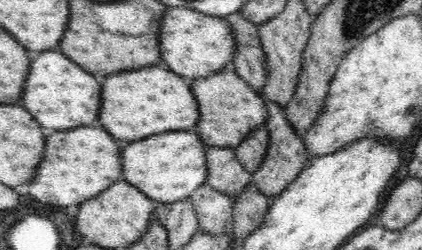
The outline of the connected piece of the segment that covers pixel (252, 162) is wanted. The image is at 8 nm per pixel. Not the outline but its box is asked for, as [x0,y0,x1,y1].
[235,125,269,173]

